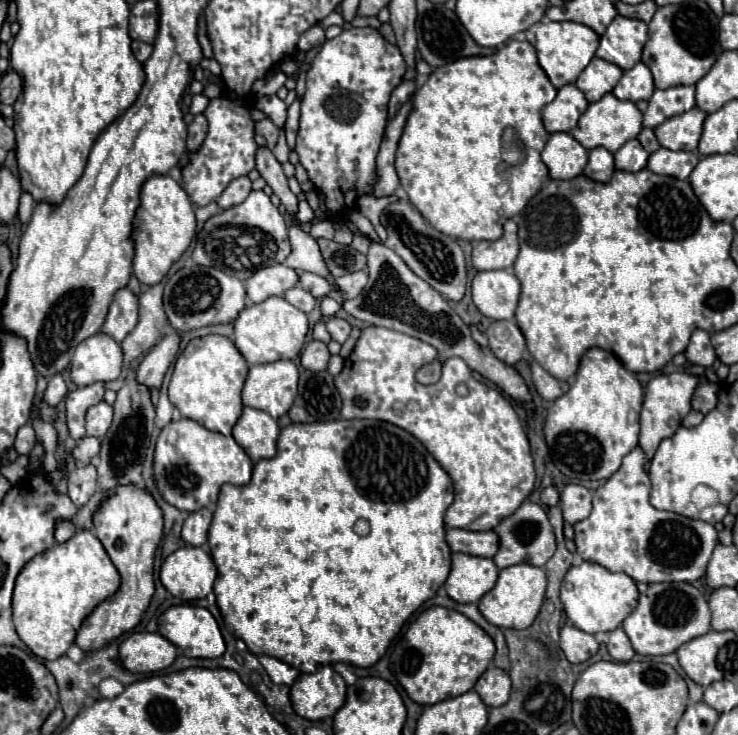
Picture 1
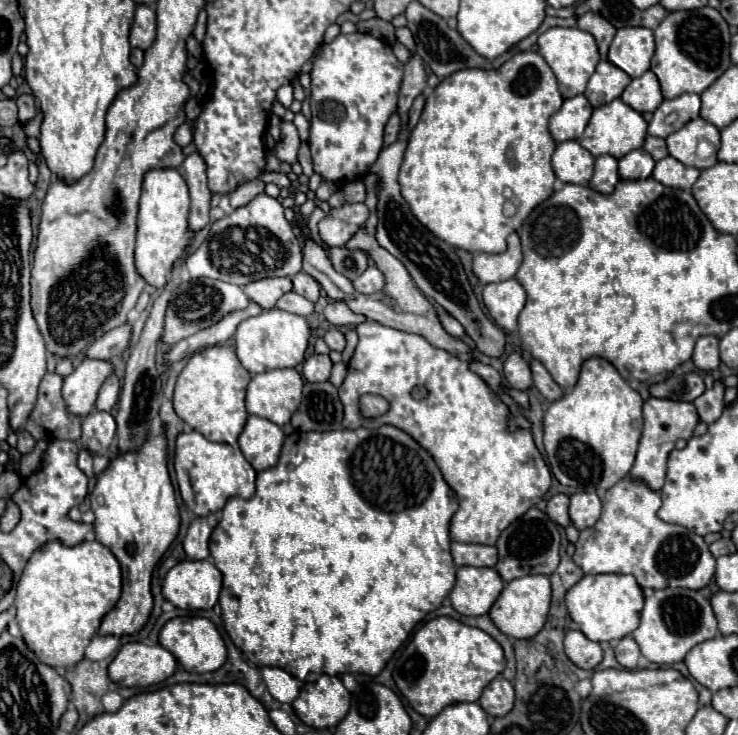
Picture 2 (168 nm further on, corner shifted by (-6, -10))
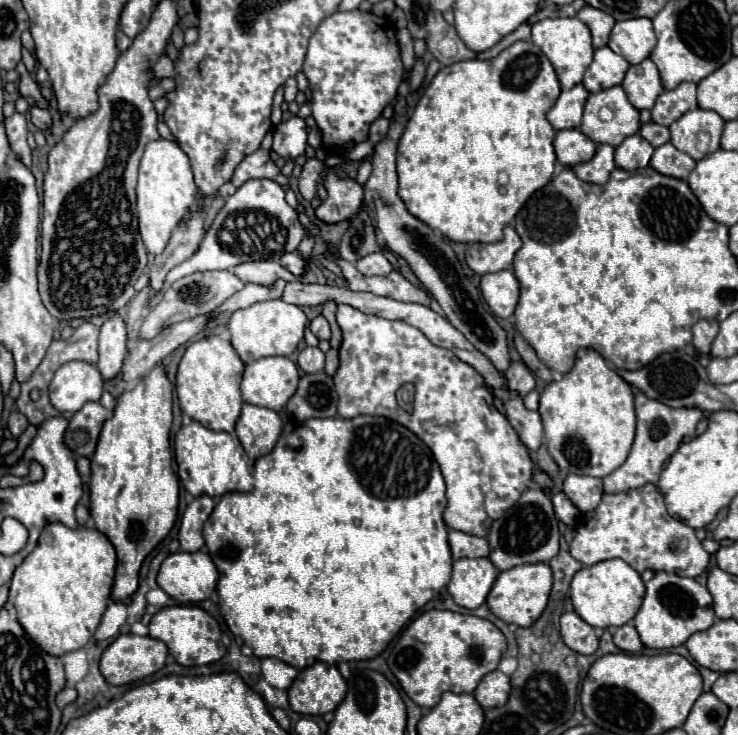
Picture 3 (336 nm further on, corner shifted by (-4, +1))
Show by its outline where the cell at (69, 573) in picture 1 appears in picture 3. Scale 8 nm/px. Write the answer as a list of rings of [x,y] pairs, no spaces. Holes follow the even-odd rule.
[[[62,523],[46,525],[46,529],[40,533],[36,549],[22,561],[22,565],[16,567],[10,583],[10,601],[16,607],[20,625],[32,637],[32,641],[36,641],[50,655],[60,657],[64,653],[86,647],[86,643],[92,639],[100,623],[104,609],[108,607],[114,571],[116,571],[116,551],[106,535],[86,527],[70,529]]]

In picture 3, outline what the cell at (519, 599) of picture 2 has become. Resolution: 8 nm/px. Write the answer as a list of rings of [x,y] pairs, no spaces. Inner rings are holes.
[[[546,563],[518,565],[514,569],[502,571],[498,575],[492,591],[488,593],[486,603],[498,619],[502,619],[506,623],[514,623],[518,627],[530,627],[542,615],[542,611],[548,603],[550,589],[552,589],[552,573]]]

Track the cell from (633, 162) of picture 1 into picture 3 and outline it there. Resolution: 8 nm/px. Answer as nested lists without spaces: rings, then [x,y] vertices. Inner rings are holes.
[[[642,135],[626,137],[614,151],[614,161],[618,167],[626,171],[634,171],[640,167],[648,167],[648,161],[654,153],[654,147]]]

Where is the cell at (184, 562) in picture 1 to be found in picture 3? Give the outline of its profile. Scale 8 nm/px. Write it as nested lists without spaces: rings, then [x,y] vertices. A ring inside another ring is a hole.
[[[206,551],[172,553],[158,571],[158,585],[178,603],[198,603],[210,597],[218,583],[218,569]]]

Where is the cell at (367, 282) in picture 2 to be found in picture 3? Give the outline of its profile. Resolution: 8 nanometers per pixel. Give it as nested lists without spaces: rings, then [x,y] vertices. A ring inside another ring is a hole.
[[[370,253],[362,257],[356,267],[362,275],[388,275],[394,269],[384,253]]]

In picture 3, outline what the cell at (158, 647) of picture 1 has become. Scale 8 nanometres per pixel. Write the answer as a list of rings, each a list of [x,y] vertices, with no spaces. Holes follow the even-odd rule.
[[[128,633],[116,637],[102,653],[100,671],[108,683],[124,685],[160,671],[166,663],[166,657],[166,643]]]

